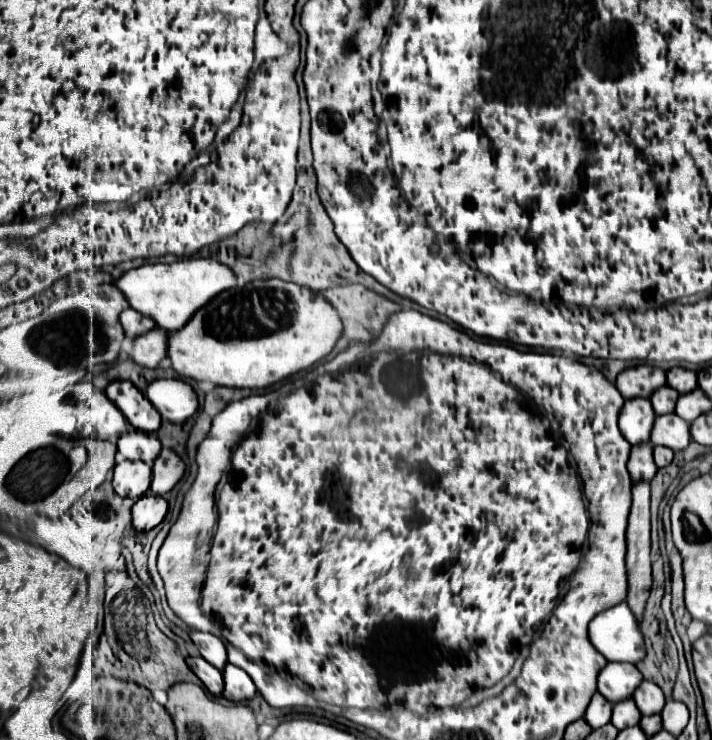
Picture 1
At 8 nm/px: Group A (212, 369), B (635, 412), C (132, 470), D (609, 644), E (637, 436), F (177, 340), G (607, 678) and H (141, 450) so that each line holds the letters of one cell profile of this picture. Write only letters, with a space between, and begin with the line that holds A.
A F
B E
C
D
G
H

